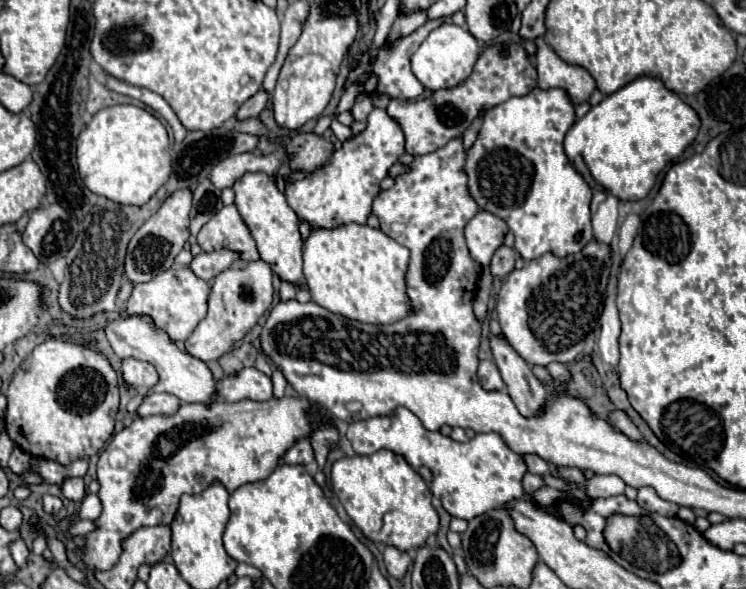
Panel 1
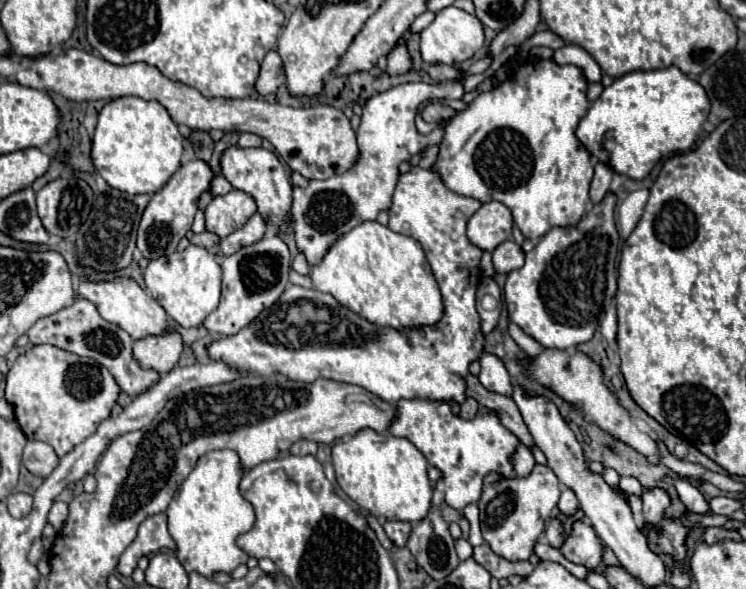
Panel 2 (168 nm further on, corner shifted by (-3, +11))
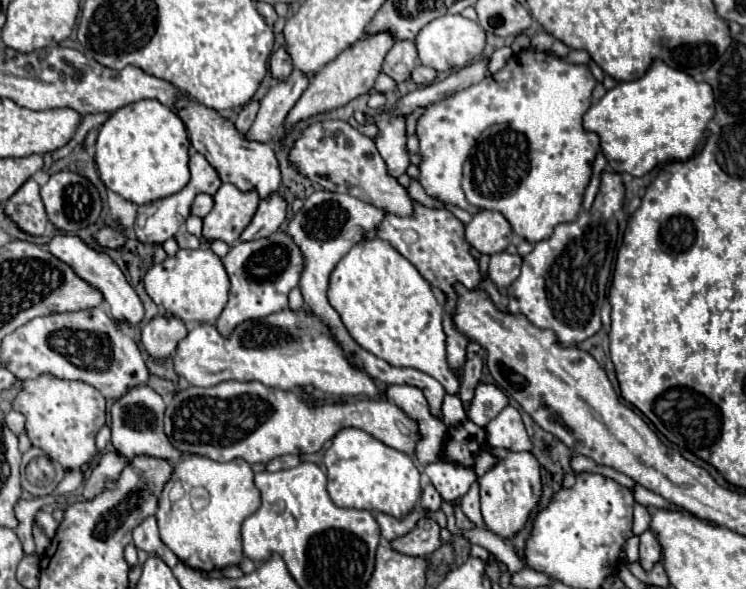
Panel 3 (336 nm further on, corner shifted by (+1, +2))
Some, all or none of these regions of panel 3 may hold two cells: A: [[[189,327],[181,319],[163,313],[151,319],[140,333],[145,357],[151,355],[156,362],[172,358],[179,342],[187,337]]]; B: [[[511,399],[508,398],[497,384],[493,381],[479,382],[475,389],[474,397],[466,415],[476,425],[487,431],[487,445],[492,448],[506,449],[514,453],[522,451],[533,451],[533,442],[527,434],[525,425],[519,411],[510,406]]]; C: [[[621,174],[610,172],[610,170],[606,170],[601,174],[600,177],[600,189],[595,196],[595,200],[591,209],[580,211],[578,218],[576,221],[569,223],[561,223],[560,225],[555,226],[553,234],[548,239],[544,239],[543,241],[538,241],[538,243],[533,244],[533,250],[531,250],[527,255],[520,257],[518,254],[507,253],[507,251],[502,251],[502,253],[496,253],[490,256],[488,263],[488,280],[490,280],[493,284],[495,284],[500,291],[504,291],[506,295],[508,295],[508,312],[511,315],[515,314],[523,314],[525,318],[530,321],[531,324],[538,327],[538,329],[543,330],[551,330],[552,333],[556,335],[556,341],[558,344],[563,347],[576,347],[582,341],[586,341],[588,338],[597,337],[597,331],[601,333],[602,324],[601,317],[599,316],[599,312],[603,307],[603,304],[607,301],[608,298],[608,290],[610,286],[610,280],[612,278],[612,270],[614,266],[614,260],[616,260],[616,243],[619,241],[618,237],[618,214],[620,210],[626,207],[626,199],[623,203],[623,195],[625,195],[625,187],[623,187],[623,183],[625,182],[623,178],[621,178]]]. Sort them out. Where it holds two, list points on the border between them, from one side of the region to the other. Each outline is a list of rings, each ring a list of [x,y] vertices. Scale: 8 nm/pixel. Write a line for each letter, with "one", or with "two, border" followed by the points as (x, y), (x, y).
A: one
B: two, border (509, 406), (507, 405), (503, 408), (483, 427)
C: two, border (522, 258), (519, 274), (504, 291)

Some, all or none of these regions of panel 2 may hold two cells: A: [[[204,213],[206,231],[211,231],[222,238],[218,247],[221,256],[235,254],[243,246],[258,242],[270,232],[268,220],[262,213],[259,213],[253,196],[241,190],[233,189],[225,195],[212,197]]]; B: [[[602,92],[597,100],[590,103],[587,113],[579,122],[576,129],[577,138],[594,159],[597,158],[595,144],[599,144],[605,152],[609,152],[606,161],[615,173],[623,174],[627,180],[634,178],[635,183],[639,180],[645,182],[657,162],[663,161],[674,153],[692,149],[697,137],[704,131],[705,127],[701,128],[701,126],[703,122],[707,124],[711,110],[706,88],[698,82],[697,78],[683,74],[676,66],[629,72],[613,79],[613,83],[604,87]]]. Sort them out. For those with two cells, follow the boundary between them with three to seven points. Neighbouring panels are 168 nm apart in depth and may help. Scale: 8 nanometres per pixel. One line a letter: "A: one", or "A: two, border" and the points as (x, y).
A: two, border (257, 210), (241, 227), (222, 238)
B: one

